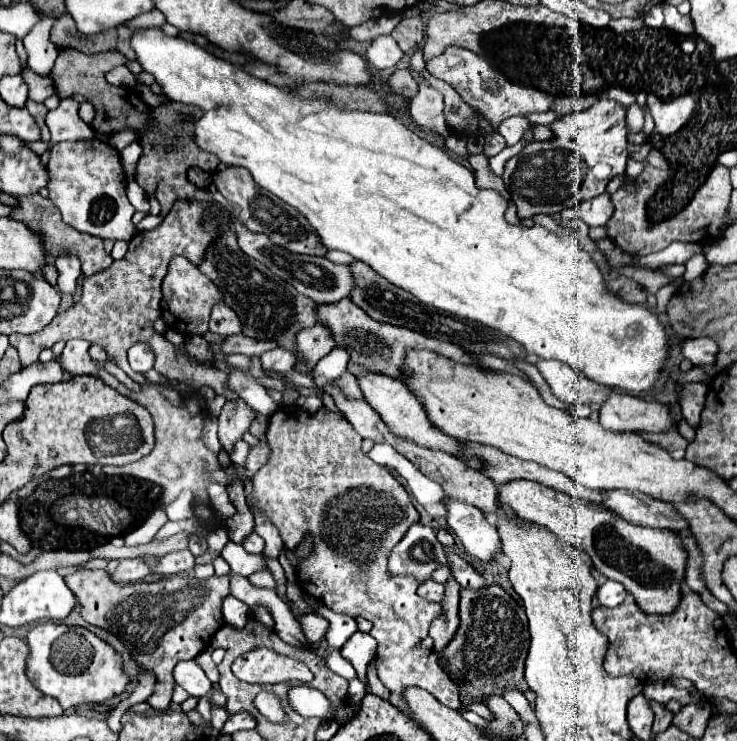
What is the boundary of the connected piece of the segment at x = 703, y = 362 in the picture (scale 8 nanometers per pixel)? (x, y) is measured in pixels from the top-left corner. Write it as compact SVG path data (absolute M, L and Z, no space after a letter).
M686 338L682 340L680 348L682 348L682 356L688 358L694 366L704 366L710 378L718 372L714 368L716 342L712 338Z

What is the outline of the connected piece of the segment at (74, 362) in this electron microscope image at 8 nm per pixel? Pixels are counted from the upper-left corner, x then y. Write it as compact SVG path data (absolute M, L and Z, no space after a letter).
M70 340L66 342L66 348L60 355L60 366L70 374L78 375L97 375L100 366L90 358L88 354L90 344L86 340Z

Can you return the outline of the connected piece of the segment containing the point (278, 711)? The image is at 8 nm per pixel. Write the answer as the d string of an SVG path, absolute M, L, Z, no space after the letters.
M262 690L256 698L254 698L254 706L256 710L272 724L284 724L286 722L286 712L282 708L282 702L280 698L274 694L274 692L268 692L268 690Z

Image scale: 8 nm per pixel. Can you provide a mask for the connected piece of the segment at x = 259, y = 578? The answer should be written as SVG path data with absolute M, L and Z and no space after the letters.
M270 570L256 572L256 574L252 574L248 580L250 580L250 584L256 586L256 588L270 588L270 590L276 590L276 580L274 580L274 576L272 576Z

